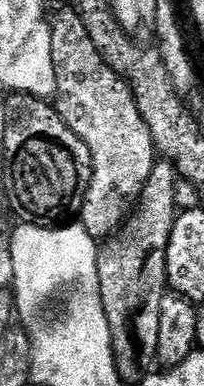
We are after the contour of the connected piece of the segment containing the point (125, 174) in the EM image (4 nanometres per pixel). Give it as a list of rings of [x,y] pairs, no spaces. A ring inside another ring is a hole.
[[[80,31],[77,32],[77,37],[72,37],[69,41],[53,40],[52,58],[56,80],[54,108],[66,127],[74,131],[74,135],[86,145],[92,156],[92,178],[84,193],[78,221],[91,237],[107,239],[128,220],[140,200],[142,187],[146,187],[146,179],[150,179],[150,171],[158,160],[156,147],[142,115],[138,115],[138,103],[134,103],[134,95],[125,81],[106,64],[102,55],[98,55],[98,47],[90,43],[90,35]]]

